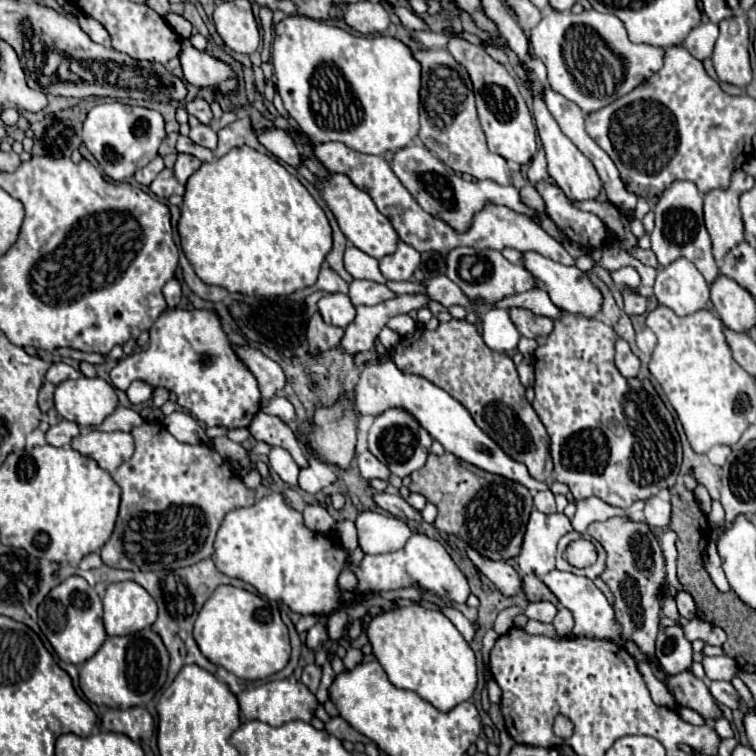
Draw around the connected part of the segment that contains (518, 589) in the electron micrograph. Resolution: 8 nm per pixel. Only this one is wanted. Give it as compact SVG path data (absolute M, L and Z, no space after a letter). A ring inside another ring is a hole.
M467 548L467 556L481 570L481 574L493 582L493 586L503 596L519 596L519 594L523 596L521 574L509 562L493 562L489 558L483 558L479 552L471 548Z

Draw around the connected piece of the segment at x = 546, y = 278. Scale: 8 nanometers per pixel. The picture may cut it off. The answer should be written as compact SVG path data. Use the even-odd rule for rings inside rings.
M521 252L521 262L523 266L533 274L537 288L545 290L551 298L551 302L565 310L565 312L573 312L573 314L583 314L583 316L595 316L601 312L601 292L589 282L587 274L581 272L575 266L563 266L559 262L553 262L537 252Z

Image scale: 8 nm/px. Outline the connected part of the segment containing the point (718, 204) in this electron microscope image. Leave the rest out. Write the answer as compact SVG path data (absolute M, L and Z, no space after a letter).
M735 170L727 190L711 190L705 194L705 228L713 242L715 260L721 260L733 246L745 240L739 196L753 186L753 176L743 170Z

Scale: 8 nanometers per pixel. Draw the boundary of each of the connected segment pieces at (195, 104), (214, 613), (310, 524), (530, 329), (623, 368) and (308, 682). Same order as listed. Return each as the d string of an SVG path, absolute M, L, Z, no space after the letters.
M195 98L195 100L187 102L187 104L185 104L185 110L187 110L189 114L197 116L201 124L211 124L211 120L213 120L211 108L209 108L209 104L207 104L203 98Z
M217 586L207 598L195 620L193 638L209 662L223 666L243 680L269 678L285 668L291 654L287 626L283 624L279 610L273 610L269 600L235 586Z
M309 504L303 510L303 518L305 518L305 526L315 532L329 532L335 524L333 516L319 504Z
M511 308L509 310L513 324L525 338L539 338L541 334L547 336L553 330L553 320L545 316L535 316L529 310L523 308Z
M623 338L617 340L617 348L615 348L615 364L617 364L619 372L621 372L625 378L635 378L635 376L639 374L641 362L639 362L639 358L631 352L629 344L627 344Z
M311 664L311 666L305 666L303 668L303 674L301 674L301 682L315 694L317 692L317 686L319 686L319 680L321 680L321 668Z

